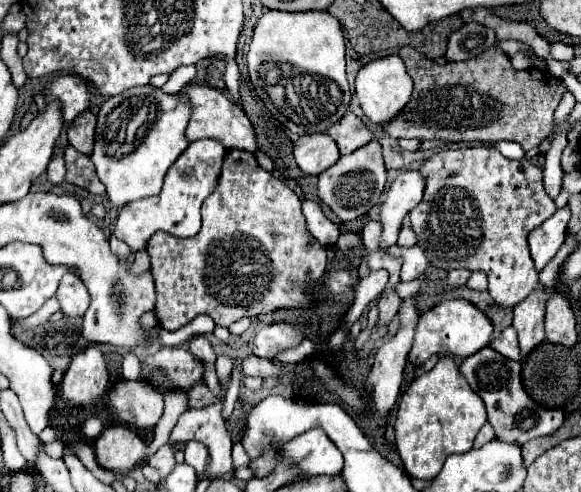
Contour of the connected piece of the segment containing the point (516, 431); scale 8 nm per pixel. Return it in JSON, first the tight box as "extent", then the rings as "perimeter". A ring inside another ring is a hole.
{"extent":[460,347,564,443],"perimeter":[[[484,347],[472,357],[466,357],[460,365],[460,373],[466,377],[472,391],[482,397],[488,411],[488,423],[494,427],[496,437],[502,441],[526,443],[534,437],[550,435],[564,421],[564,413],[560,409],[540,407],[528,397],[520,379],[520,363],[500,355],[492,347]]]}

